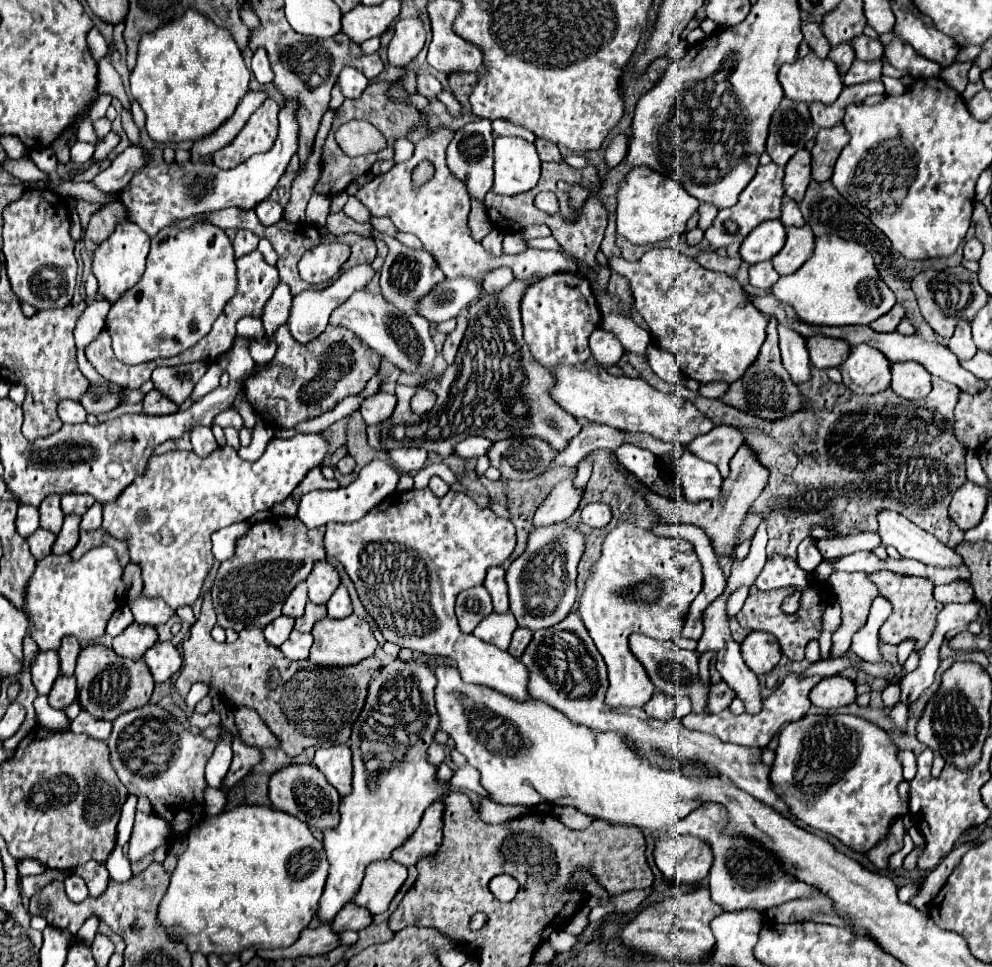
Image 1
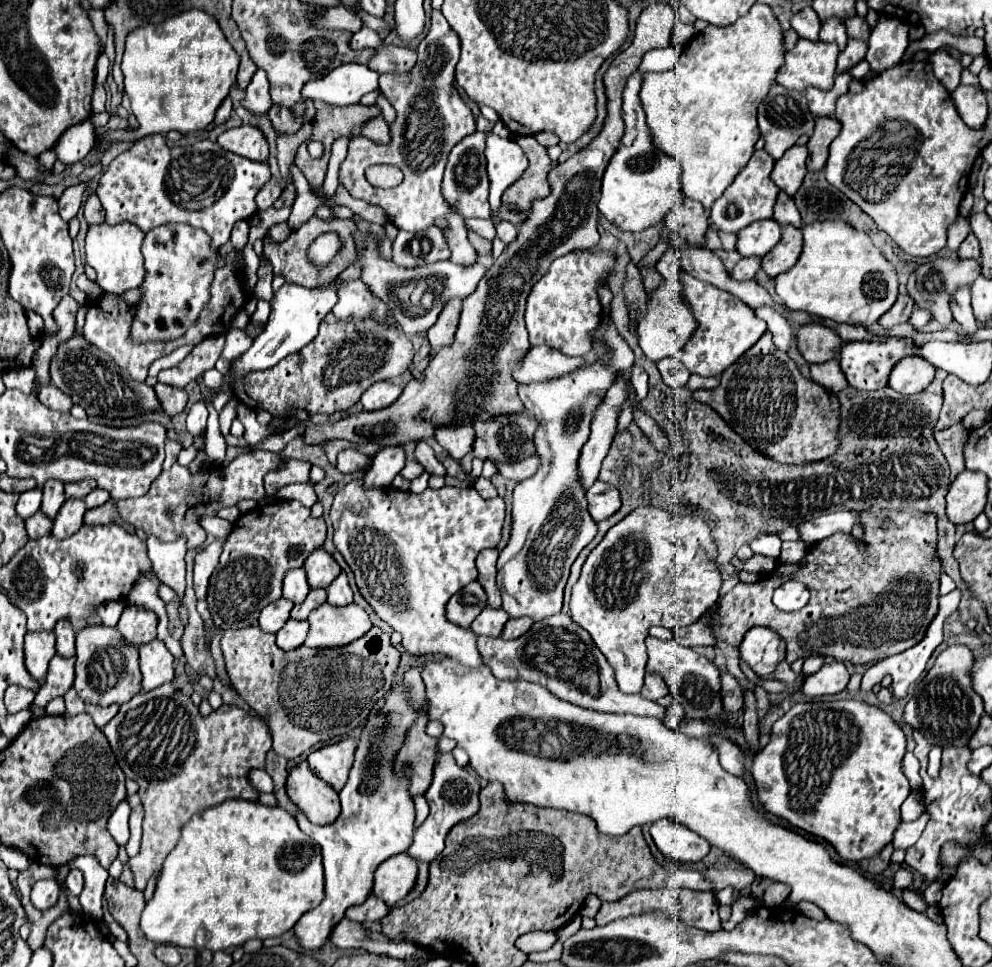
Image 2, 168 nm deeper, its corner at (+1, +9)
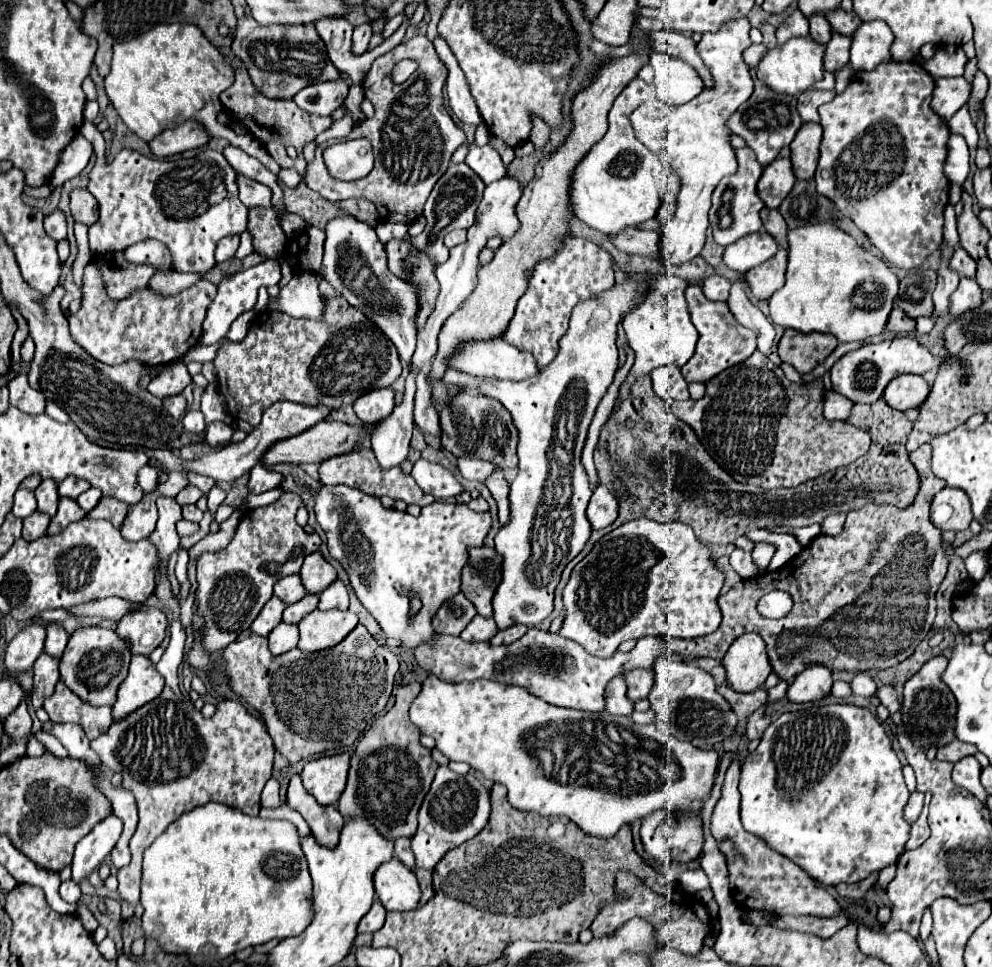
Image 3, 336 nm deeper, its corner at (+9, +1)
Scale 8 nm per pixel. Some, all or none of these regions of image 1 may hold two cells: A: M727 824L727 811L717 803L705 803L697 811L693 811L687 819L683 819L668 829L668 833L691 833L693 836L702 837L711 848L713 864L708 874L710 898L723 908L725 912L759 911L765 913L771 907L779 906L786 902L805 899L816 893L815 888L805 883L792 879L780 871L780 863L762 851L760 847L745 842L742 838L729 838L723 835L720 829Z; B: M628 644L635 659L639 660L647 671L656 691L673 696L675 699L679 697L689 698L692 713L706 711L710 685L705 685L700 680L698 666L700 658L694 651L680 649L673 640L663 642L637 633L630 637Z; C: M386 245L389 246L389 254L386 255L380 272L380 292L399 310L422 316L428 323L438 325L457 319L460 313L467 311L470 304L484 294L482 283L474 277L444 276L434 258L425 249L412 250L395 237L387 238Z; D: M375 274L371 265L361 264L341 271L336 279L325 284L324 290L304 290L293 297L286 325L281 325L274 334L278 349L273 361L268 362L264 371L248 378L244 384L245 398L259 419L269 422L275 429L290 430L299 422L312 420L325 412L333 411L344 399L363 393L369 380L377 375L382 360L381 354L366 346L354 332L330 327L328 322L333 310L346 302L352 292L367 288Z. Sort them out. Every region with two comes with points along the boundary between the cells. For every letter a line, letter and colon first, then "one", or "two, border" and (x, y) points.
A: one
B: one
C: two, border (445, 278), (416, 301), (416, 313)
D: two, border (286, 325), (290, 335), (301, 344), (306, 344), (313, 338), (316, 338), (328, 325)

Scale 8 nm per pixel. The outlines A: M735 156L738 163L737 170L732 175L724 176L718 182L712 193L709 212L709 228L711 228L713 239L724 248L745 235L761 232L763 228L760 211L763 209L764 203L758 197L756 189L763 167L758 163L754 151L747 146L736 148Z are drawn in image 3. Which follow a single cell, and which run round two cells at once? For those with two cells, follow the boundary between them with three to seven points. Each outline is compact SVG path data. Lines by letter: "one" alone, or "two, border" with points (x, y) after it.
A: one

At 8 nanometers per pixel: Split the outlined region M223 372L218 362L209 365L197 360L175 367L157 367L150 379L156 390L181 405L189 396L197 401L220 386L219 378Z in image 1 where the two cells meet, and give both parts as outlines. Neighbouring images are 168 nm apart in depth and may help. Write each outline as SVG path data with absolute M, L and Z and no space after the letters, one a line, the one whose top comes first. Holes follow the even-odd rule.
M197 360L175 367L157 367L150 379L156 390L181 405L191 396L194 386L208 369L208 362Z
M218 362L210 364L206 374L199 379L199 382L194 386L194 390L191 394L191 398L194 401L200 400L205 394L211 392L215 387L219 385L219 378L224 372L224 369L218 364Z

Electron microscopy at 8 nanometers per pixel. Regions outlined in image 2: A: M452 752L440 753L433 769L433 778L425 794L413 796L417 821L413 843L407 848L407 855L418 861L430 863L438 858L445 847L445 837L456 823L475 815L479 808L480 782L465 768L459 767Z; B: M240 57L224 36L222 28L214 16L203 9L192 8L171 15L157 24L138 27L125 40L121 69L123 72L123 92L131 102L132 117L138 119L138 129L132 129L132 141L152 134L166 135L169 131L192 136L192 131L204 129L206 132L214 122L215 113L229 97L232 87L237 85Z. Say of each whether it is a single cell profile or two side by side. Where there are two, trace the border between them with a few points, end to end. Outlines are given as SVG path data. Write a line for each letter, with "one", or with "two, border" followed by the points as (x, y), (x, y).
A: two, border (425, 794), (429, 811), (427, 817), (418, 827)
B: one

